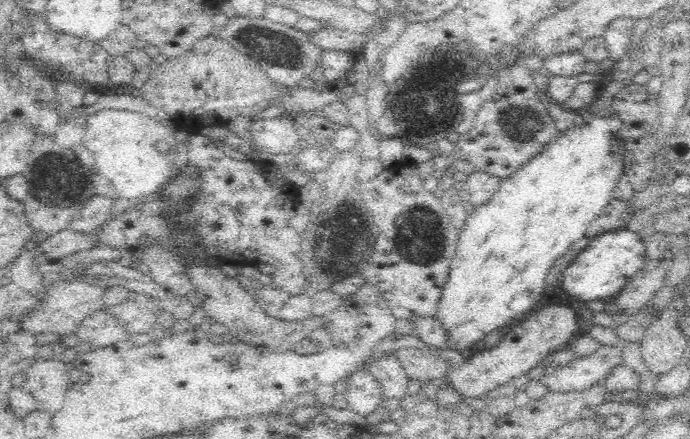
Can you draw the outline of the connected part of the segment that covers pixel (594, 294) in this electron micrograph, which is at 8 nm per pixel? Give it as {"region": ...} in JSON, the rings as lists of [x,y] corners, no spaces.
{"region":[[[610,230],[600,236],[596,236],[584,252],[576,256],[576,260],[568,266],[568,270],[560,278],[560,286],[566,290],[566,298],[569,302],[590,302],[593,300],[608,300],[614,297],[626,286],[644,264],[646,260],[640,256],[644,250],[652,252],[655,248],[639,236],[636,238],[630,230]]]}

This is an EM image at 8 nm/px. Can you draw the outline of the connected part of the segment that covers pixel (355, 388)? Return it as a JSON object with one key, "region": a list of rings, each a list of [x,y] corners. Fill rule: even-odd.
{"region":[[[364,368],[354,373],[350,382],[347,382],[346,390],[343,391],[350,408],[360,416],[374,413],[380,400],[384,402],[378,381],[368,372],[368,369]]]}

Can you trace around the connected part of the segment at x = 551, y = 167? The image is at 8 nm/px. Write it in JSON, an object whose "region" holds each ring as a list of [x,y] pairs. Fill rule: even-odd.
{"region":[[[592,112],[588,122],[584,126],[570,126],[568,130],[564,130],[559,136],[556,136],[552,142],[547,142],[545,150],[538,154],[538,157],[532,158],[526,162],[518,171],[511,174],[508,178],[501,179],[500,186],[493,194],[493,197],[483,205],[478,205],[475,208],[470,208],[467,219],[465,220],[464,230],[459,231],[459,241],[456,247],[456,254],[453,254],[449,266],[449,277],[442,288],[441,297],[438,302],[438,308],[435,318],[438,319],[447,334],[447,344],[452,349],[470,354],[478,351],[481,347],[492,341],[497,335],[506,330],[511,324],[519,321],[524,317],[524,314],[529,314],[533,306],[542,300],[542,294],[546,293],[546,272],[552,266],[552,262],[562,256],[578,238],[584,238],[586,228],[590,226],[590,222],[594,218],[598,218],[604,210],[604,206],[610,202],[612,194],[624,188],[624,158],[625,148],[623,141],[616,135],[618,129],[621,129],[626,124],[618,114],[613,112],[608,116],[598,116],[596,112]]]}

